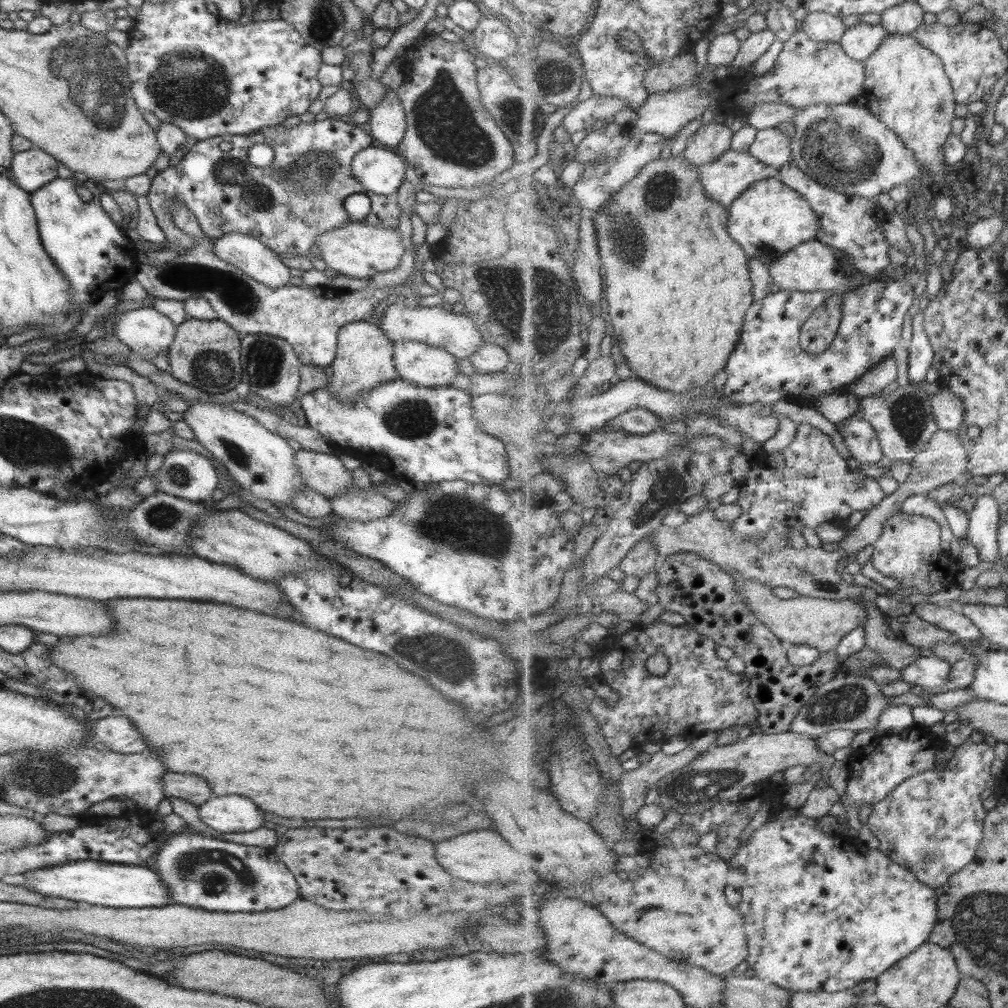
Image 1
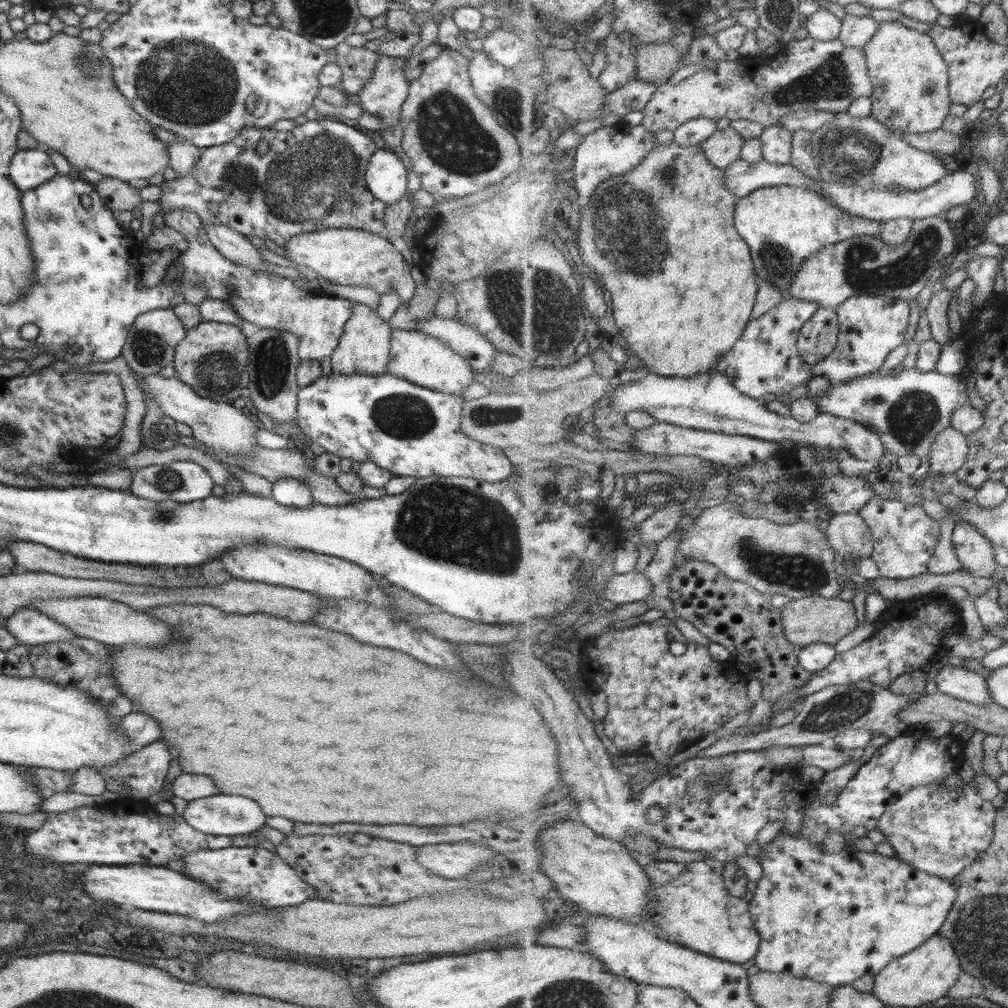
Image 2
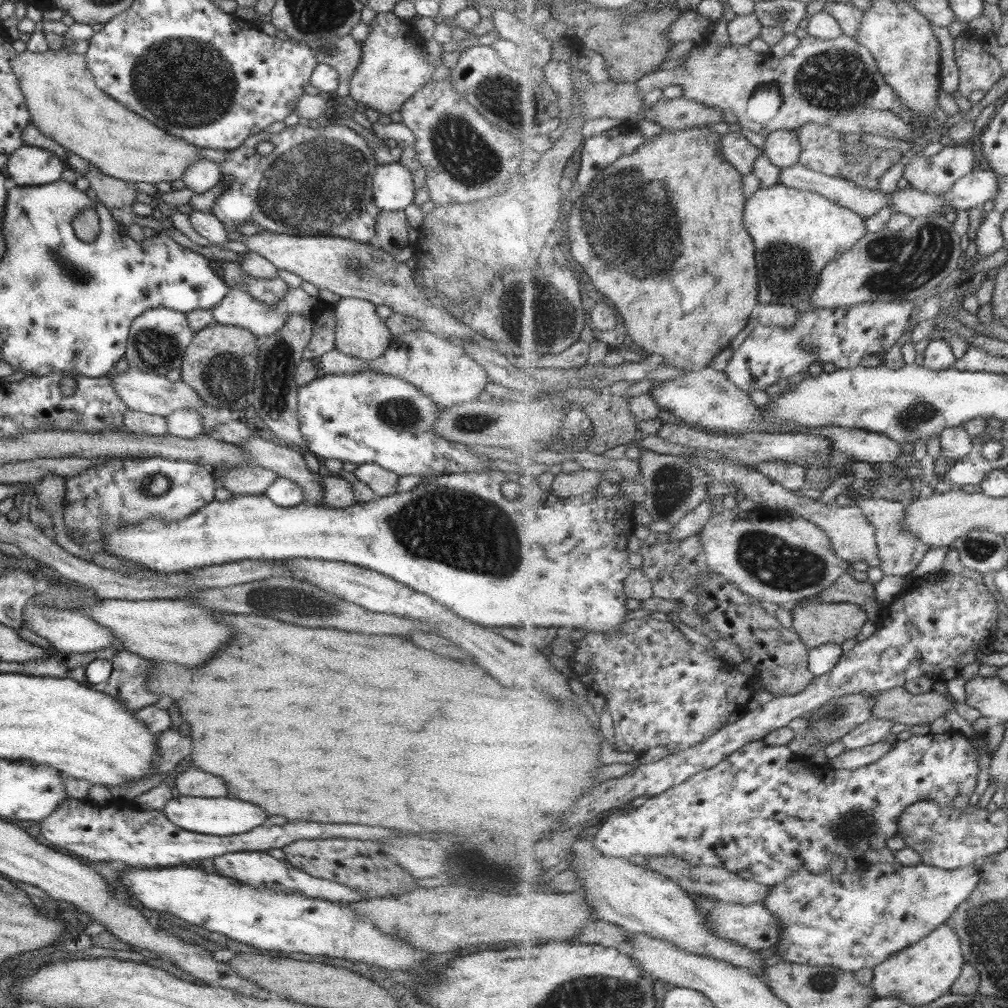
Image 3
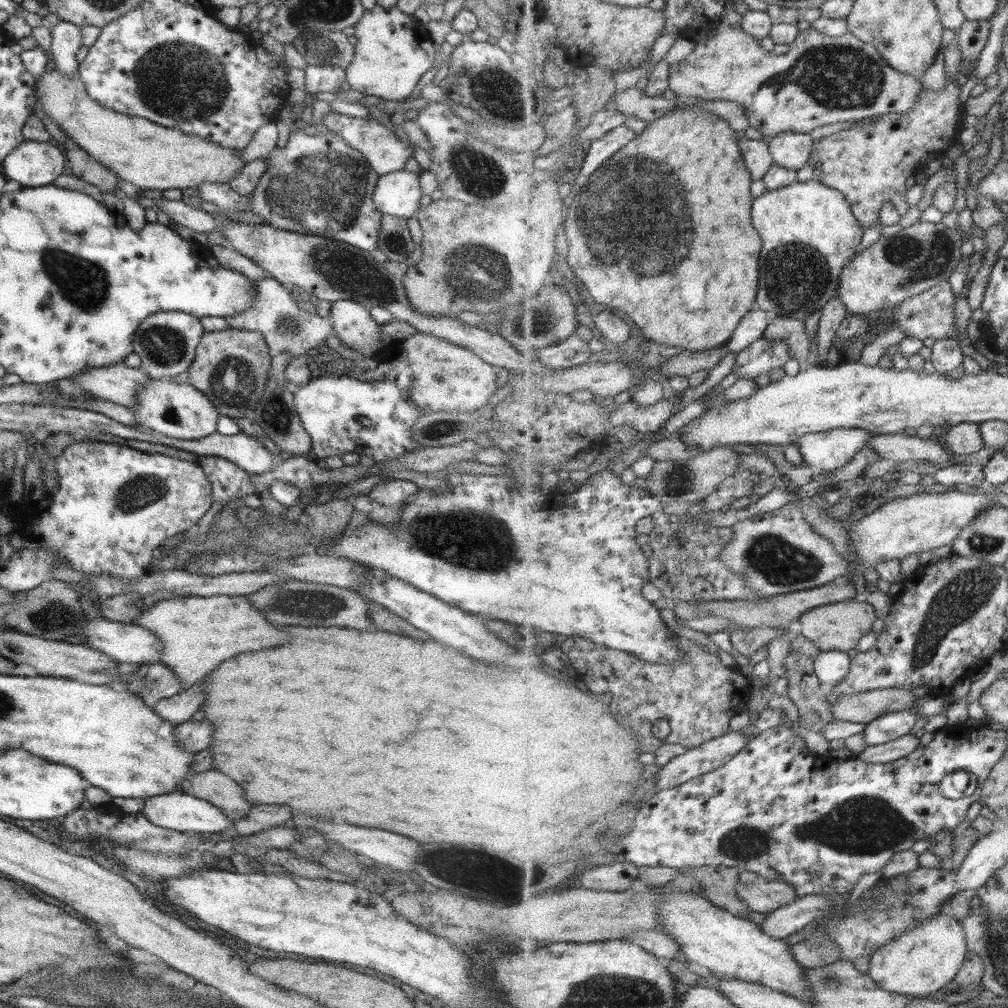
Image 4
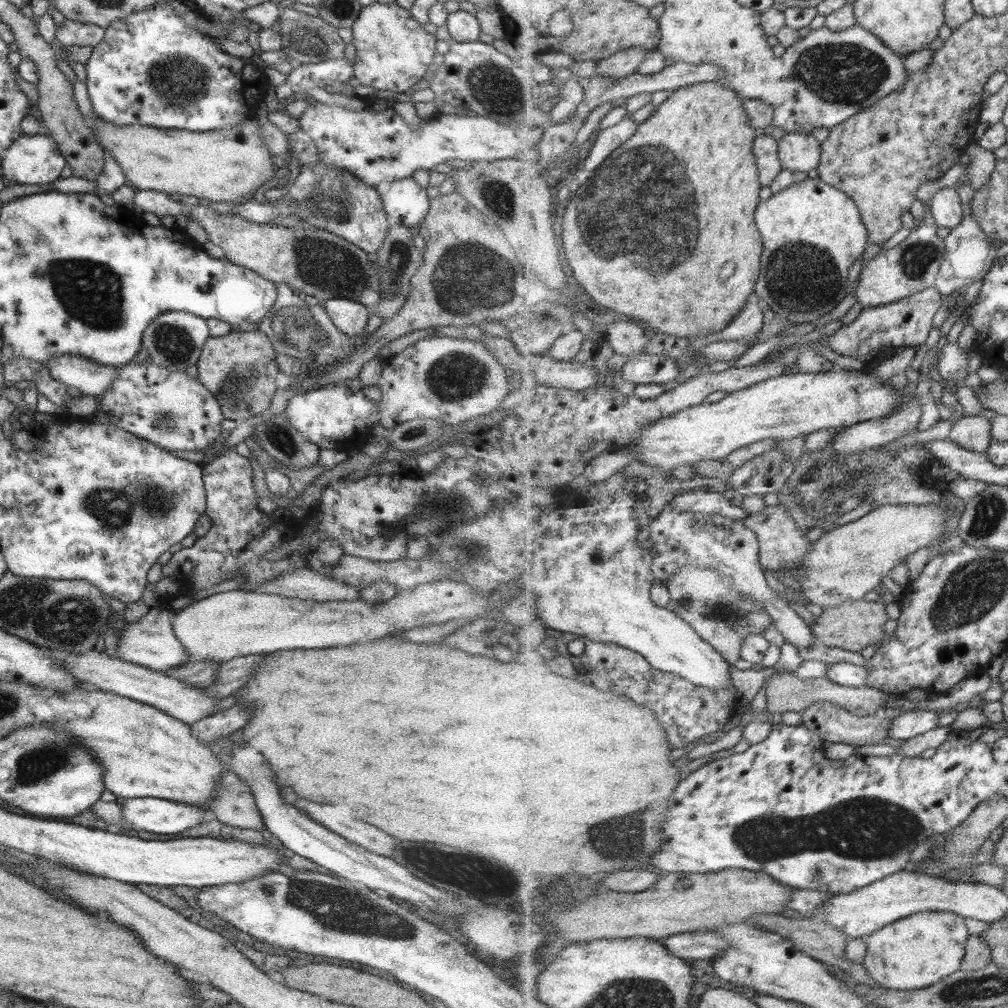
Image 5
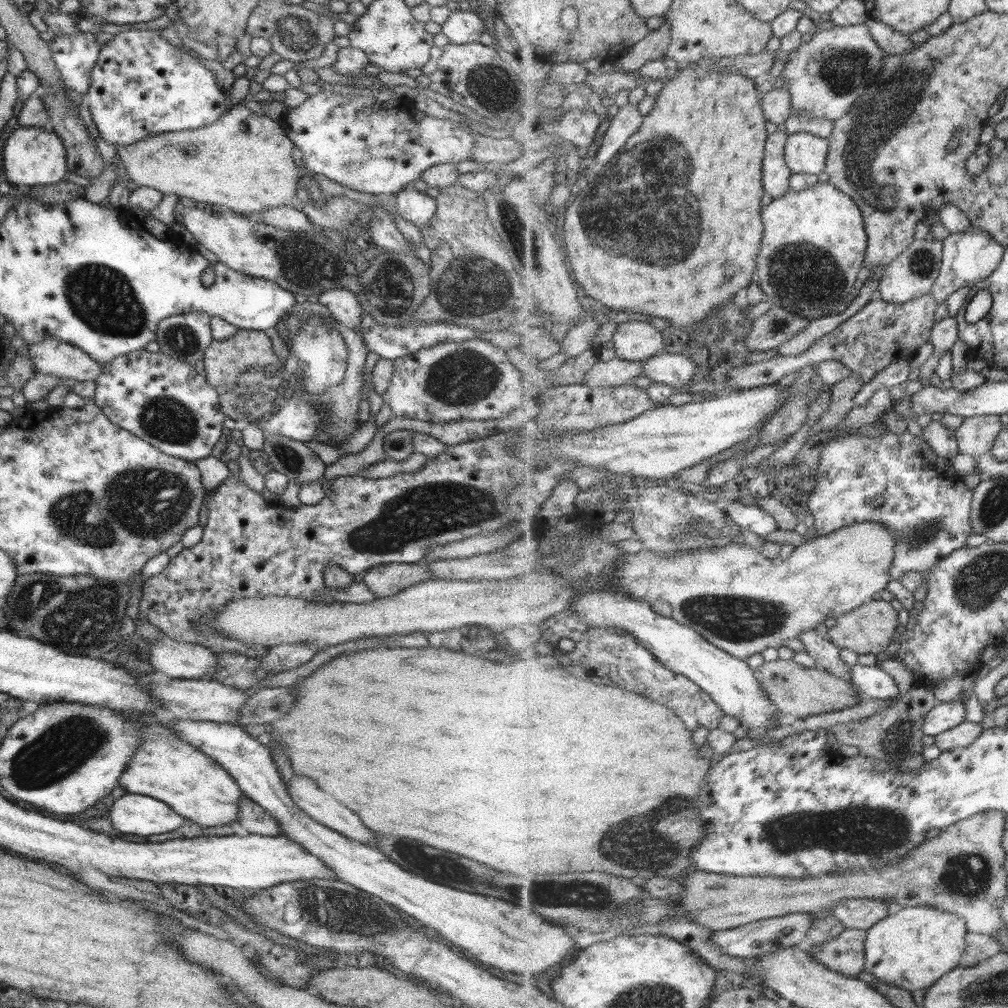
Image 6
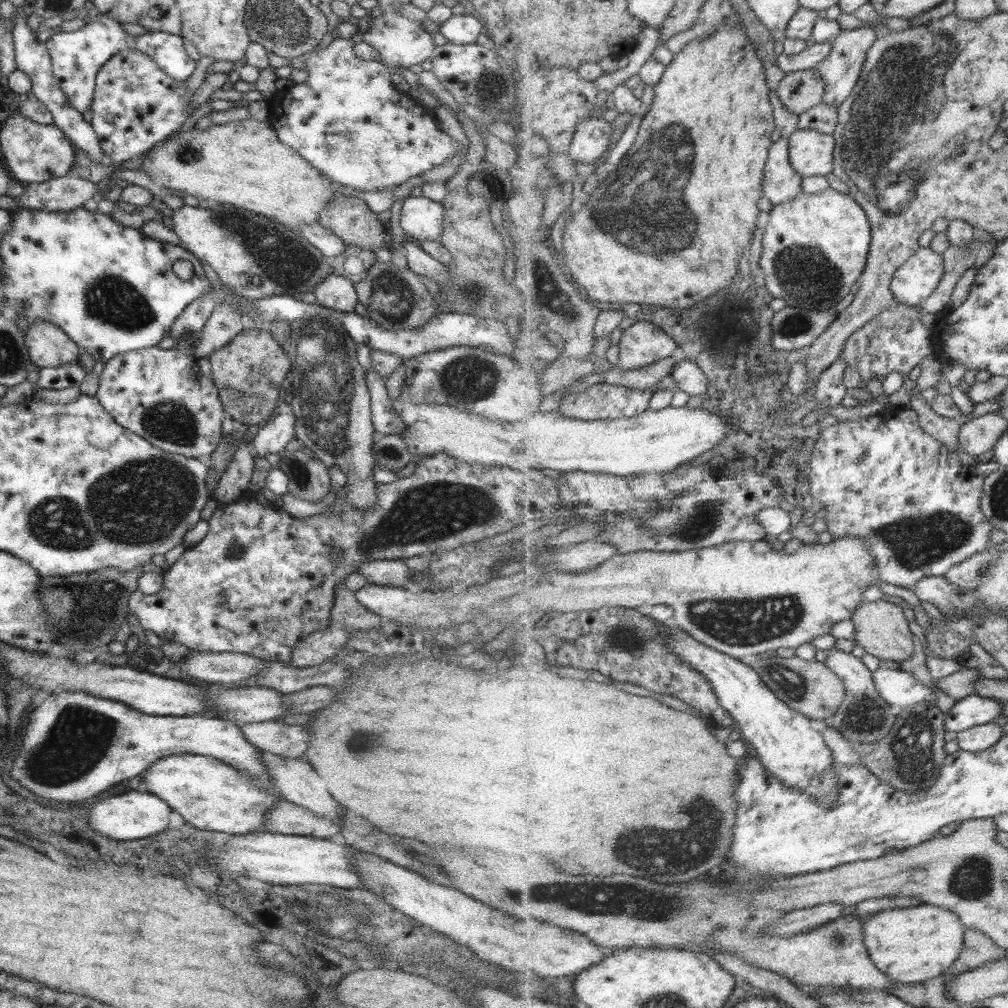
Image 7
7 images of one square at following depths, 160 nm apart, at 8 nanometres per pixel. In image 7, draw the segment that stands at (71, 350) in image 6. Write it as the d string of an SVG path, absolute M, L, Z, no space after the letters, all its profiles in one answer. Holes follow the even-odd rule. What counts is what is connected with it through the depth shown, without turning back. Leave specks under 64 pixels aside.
M36 322L24 333L28 360L35 366L53 367L77 362L78 346L51 322Z

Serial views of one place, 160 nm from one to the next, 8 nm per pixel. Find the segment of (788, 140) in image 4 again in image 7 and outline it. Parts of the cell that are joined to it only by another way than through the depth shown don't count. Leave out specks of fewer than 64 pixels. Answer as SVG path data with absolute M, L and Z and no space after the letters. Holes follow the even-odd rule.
M799 128L790 136L791 166L803 176L825 176L834 171L836 137Z

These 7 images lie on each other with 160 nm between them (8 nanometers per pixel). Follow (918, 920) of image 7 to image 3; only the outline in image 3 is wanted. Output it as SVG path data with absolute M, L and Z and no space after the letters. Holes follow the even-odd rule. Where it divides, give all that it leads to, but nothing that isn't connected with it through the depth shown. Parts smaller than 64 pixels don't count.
M943 923L919 943L904 948L873 968L871 987L881 999L898 999L907 1004L924 1006L949 994L965 963L960 937L947 923Z

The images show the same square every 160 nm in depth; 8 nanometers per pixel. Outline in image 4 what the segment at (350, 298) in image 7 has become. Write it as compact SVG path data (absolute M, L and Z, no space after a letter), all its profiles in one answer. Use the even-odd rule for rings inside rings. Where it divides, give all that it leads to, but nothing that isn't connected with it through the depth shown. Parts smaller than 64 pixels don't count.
M336 300L324 311L329 314L336 337L351 350L373 357L384 349L379 341L379 325L362 304L354 300Z

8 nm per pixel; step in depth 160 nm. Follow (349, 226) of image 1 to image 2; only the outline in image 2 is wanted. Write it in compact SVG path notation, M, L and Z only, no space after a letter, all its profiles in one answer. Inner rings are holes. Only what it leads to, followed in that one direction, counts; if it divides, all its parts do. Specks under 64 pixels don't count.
M326 228L322 231L301 233L292 236L281 247L285 250L285 258L311 268L317 276L333 284L366 286L379 295L395 293L402 303L413 296L418 283L402 254L395 251L387 238L361 229Z

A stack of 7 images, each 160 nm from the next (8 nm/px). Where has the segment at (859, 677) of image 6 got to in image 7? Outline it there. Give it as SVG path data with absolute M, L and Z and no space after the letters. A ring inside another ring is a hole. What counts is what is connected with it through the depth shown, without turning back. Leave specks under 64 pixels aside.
M880 666L874 674L879 694L897 710L917 705L937 704L935 692L909 672L889 670Z

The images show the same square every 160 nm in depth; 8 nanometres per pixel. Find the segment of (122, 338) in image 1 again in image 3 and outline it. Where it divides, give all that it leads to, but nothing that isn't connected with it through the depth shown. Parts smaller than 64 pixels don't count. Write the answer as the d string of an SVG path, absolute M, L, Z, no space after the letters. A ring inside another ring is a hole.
M163 307L145 310L131 321L124 359L127 361L128 368L136 368L141 372L165 377L169 370L180 367L185 347L193 335L194 332L189 330L182 312Z

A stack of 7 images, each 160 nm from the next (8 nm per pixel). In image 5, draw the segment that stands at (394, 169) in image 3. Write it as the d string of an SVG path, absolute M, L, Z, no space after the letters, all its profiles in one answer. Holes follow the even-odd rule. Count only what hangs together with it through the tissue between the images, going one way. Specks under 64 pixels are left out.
M411 177L394 180L380 196L389 227L400 224L409 228L419 224L429 208L425 187L417 185Z

